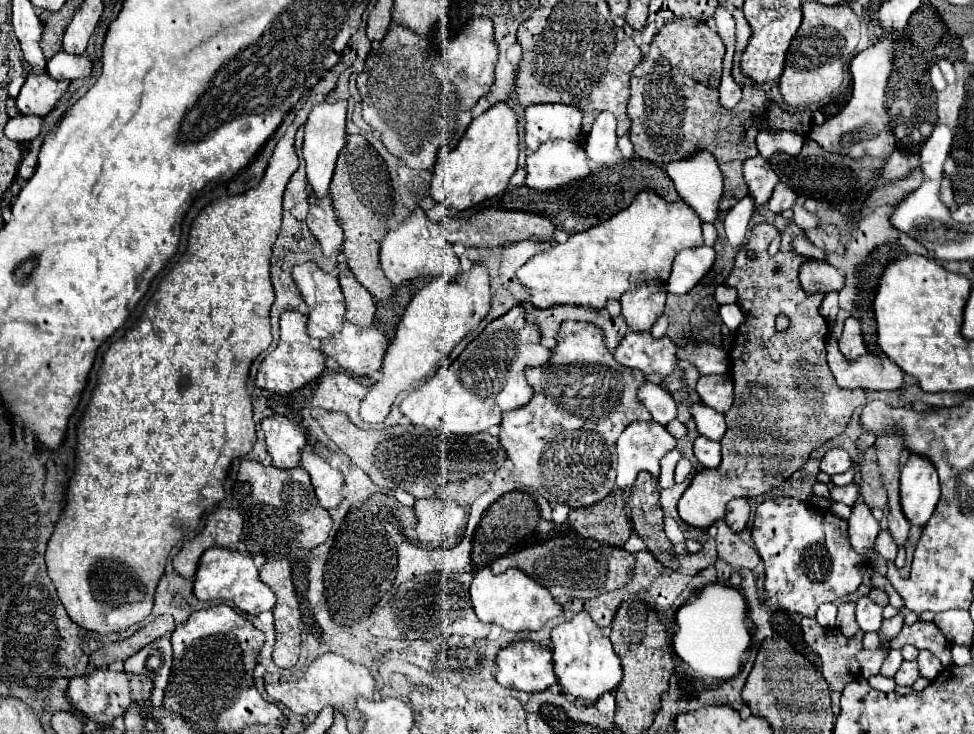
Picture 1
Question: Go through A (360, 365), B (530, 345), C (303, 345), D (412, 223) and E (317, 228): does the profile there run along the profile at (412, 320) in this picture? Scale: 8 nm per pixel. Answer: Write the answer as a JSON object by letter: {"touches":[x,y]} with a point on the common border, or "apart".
{"A":{"touches":[385,350]},"B":{"touches":[424,380]},"C":"apart","D":{"touches":[445,278]},"E":"apart"}

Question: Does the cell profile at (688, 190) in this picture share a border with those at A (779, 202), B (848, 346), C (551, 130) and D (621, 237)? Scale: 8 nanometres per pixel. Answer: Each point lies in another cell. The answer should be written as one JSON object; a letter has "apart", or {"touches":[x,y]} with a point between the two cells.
{"A":"apart","B":"apart","C":"apart","D":{"touches":[692,208]}}

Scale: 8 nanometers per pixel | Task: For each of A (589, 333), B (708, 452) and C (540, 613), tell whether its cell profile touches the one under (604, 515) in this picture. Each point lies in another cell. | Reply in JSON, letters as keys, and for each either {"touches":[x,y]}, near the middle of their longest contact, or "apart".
{"A":{"touches":[595,502]},"B":"apart","C":"apart"}

